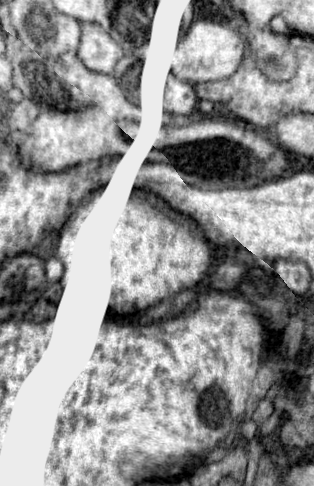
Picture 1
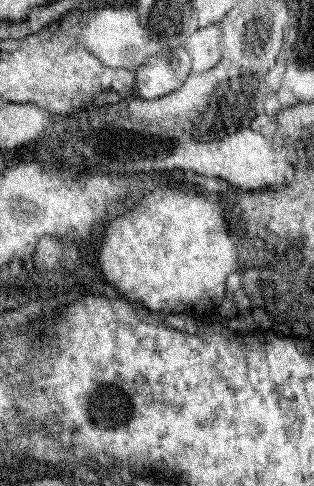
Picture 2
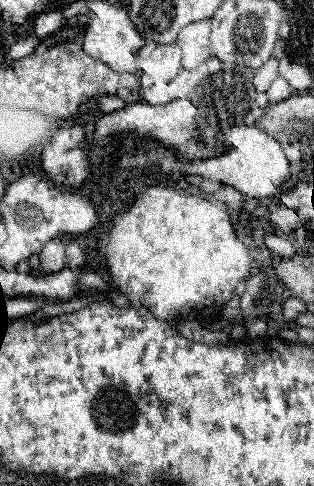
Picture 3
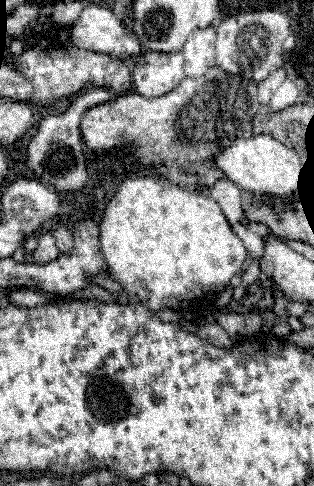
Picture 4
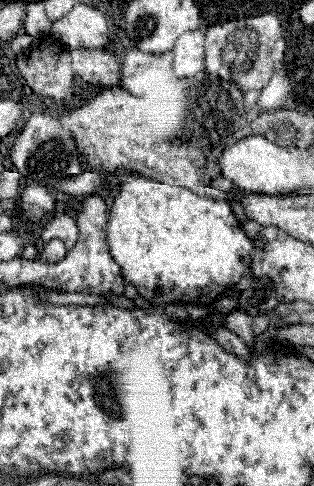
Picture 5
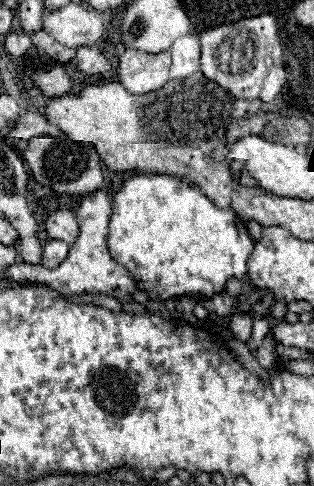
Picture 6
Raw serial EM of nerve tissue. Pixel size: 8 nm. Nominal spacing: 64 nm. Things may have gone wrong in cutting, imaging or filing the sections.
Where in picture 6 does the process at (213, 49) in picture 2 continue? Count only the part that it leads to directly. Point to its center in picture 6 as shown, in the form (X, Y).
(186, 54)

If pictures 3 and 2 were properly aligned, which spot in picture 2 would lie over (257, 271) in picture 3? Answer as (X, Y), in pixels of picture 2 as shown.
(251, 264)

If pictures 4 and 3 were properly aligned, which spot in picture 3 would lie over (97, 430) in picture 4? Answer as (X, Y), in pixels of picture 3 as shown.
(103, 437)

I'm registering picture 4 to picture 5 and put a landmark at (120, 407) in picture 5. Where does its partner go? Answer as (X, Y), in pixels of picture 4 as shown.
(111, 407)

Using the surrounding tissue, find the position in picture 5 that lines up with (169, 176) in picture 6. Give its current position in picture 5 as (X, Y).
(149, 174)

